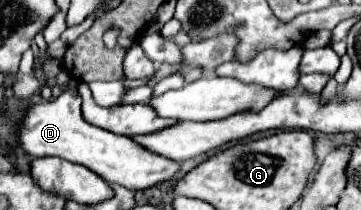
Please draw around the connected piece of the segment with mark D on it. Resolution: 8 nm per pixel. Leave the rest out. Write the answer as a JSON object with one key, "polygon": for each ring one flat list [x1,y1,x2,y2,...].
{"polygon":[[68,88,64,94,50,102,30,106,18,134,22,148,34,158,58,156,68,162,82,164,102,176,108,184,120,184,128,190,146,190,176,178,176,174,180,172,180,162,152,154,128,136,116,136,108,130,88,124,82,118,80,102,80,94,74,88]]}

